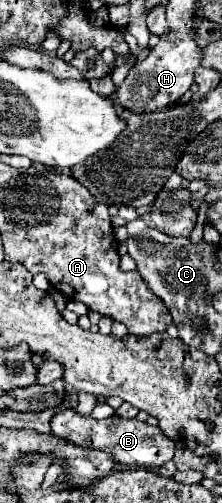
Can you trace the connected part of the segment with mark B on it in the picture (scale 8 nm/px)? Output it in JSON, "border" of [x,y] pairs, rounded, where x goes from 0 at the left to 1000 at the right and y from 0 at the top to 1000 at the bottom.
{"border":[[[284,813],[248,821],[248,829],[230,833],[230,857],[239,865],[275,873],[311,873],[356,889],[410,889],[410,893],[473,897],[527,920],[581,924],[581,928],[671,928],[671,932],[725,928],[734,920],[770,917],[788,901],[788,881],[761,869],[743,869],[716,849],[680,849],[617,833],[554,833],[527,825],[428,837],[419,829],[374,829],[338,821],[329,813]]]}

